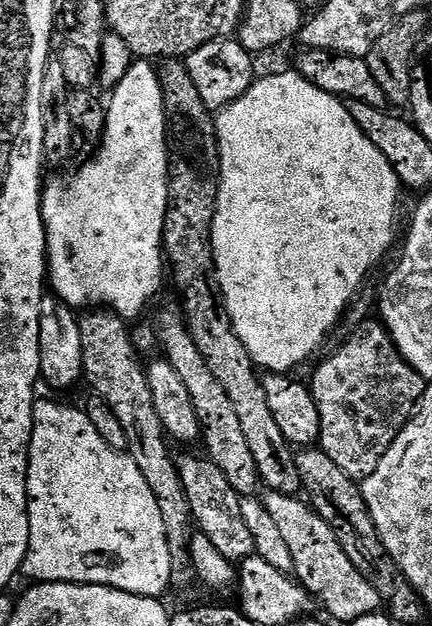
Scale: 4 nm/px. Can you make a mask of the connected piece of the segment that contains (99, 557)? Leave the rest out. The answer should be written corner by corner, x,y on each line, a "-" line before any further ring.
36,400
33,405
31,436
25,454
25,552
21,573
35,583
56,581
74,585
104,585
110,589
137,595
162,598
171,585
171,556
167,530
157,507
157,499
148,485
130,485
115,464
120,454
108,448
82,409

